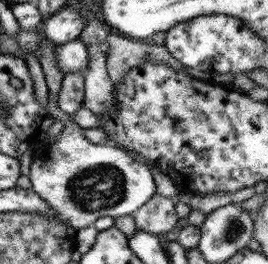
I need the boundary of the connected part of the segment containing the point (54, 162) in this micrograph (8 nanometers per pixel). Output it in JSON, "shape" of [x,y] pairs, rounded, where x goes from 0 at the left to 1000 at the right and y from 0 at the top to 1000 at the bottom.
{"shape":[[[160,140],[138,220],[183,341],[172,417],[201,455],[235,458],[239,485],[224,527],[175,542],[183,564],[172,583],[149,583],[149,598],[123,606],[108,663],[119,716],[213,803],[228,841],[250,841],[272,864],[343,856],[369,826],[396,818],[433,826],[493,811],[578,739],[582,693],[567,652],[463,564],[422,545],[351,545],[328,534],[302,496],[313,485],[269,466],[265,436],[216,405],[239,280],[213,254],[201,193],[198,167],[172,159]]]}

